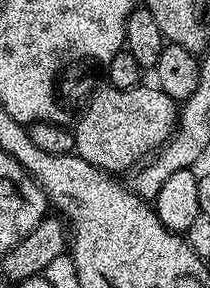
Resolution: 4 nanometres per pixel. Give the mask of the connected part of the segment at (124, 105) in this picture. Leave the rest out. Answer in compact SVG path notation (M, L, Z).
M141 83L130 90L104 85L91 94L78 123L75 122L75 154L102 171L119 174L140 159L153 156L176 130L179 108L156 85Z

